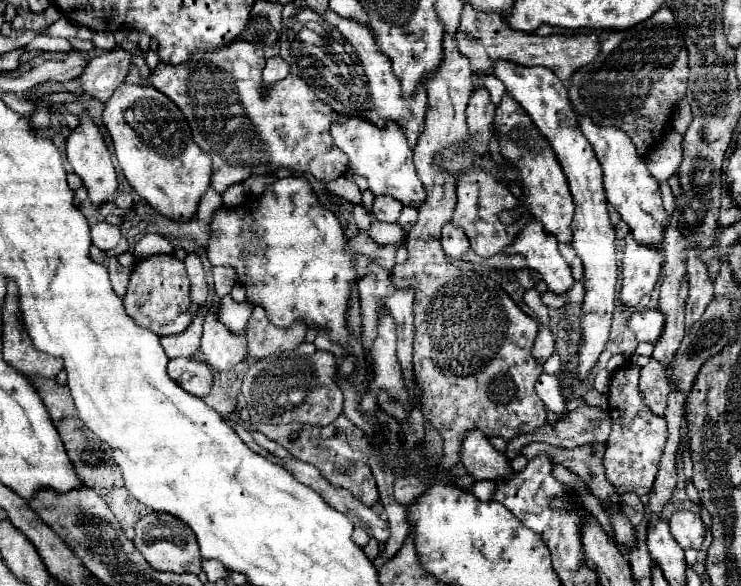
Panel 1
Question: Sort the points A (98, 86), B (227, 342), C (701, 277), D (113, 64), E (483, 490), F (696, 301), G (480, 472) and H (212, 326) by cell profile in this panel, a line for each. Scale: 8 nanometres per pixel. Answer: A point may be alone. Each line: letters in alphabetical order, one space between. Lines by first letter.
A D
B H
C F
E
G

